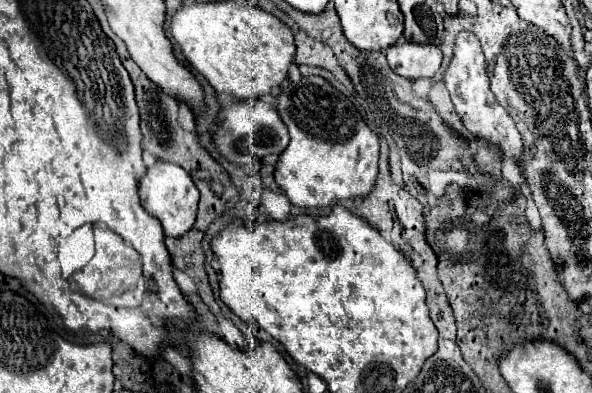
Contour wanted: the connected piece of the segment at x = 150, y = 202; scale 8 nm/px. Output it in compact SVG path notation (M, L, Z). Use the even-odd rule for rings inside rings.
M156 162L156 166L148 168L146 176L140 180L140 202L142 208L152 214L156 220L160 220L164 234L178 238L184 236L184 232L188 232L188 228L192 228L194 220L196 220L196 206L198 206L198 188L194 186L192 178L188 176L188 172L184 172L184 168L176 166L176 164L168 164L168 162Z

